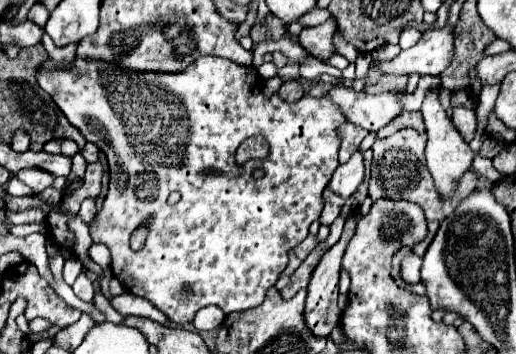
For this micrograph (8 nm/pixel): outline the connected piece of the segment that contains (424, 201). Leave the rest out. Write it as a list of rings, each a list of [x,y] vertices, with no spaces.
[[[402,128],[394,134],[390,134],[388,138],[376,140],[372,146],[374,162],[372,162],[372,178],[370,178],[368,194],[372,196],[372,200],[392,198],[392,200],[418,202],[424,208],[424,214],[428,220],[442,222],[448,214],[452,214],[452,208],[456,208],[460,204],[460,200],[468,198],[468,194],[472,194],[478,188],[478,174],[474,170],[468,170],[468,174],[462,176],[456,194],[452,194],[448,200],[442,200],[434,188],[428,168],[426,168],[424,144],[426,144],[426,134],[418,134],[414,128]]]

